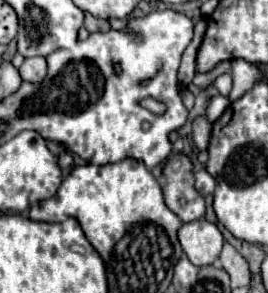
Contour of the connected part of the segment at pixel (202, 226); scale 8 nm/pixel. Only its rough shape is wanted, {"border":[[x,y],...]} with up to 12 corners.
{"border":[[206,219],[184,223],[178,241],[188,259],[212,265],[224,245]]}

